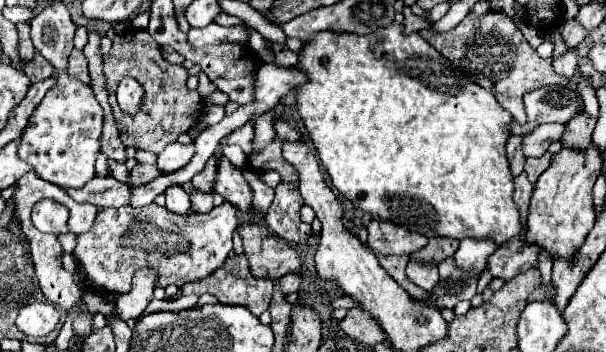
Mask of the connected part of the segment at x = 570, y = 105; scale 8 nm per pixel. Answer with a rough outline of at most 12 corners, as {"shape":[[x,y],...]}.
{"shape":[[539,87],[523,97],[525,135],[543,123],[567,123],[581,111],[567,87]]}

